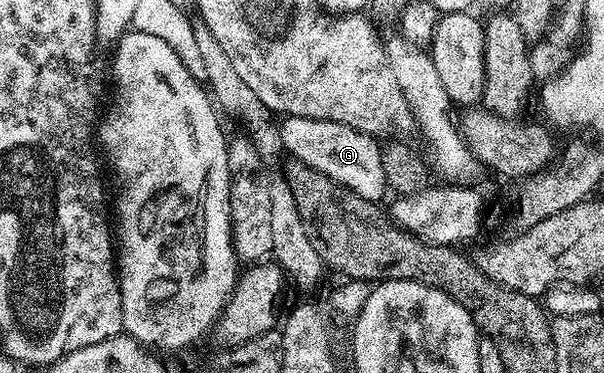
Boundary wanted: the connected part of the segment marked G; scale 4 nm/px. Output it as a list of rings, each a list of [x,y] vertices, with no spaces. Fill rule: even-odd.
[[[286,116],[281,119],[280,127],[283,148],[287,155],[308,164],[308,168],[316,168],[316,172],[324,172],[328,180],[356,192],[356,196],[364,196],[364,200],[369,202],[381,203],[382,197],[388,194],[382,163],[382,146],[379,139],[372,137],[371,134],[365,134],[356,128],[348,128],[339,122],[315,118]]]

